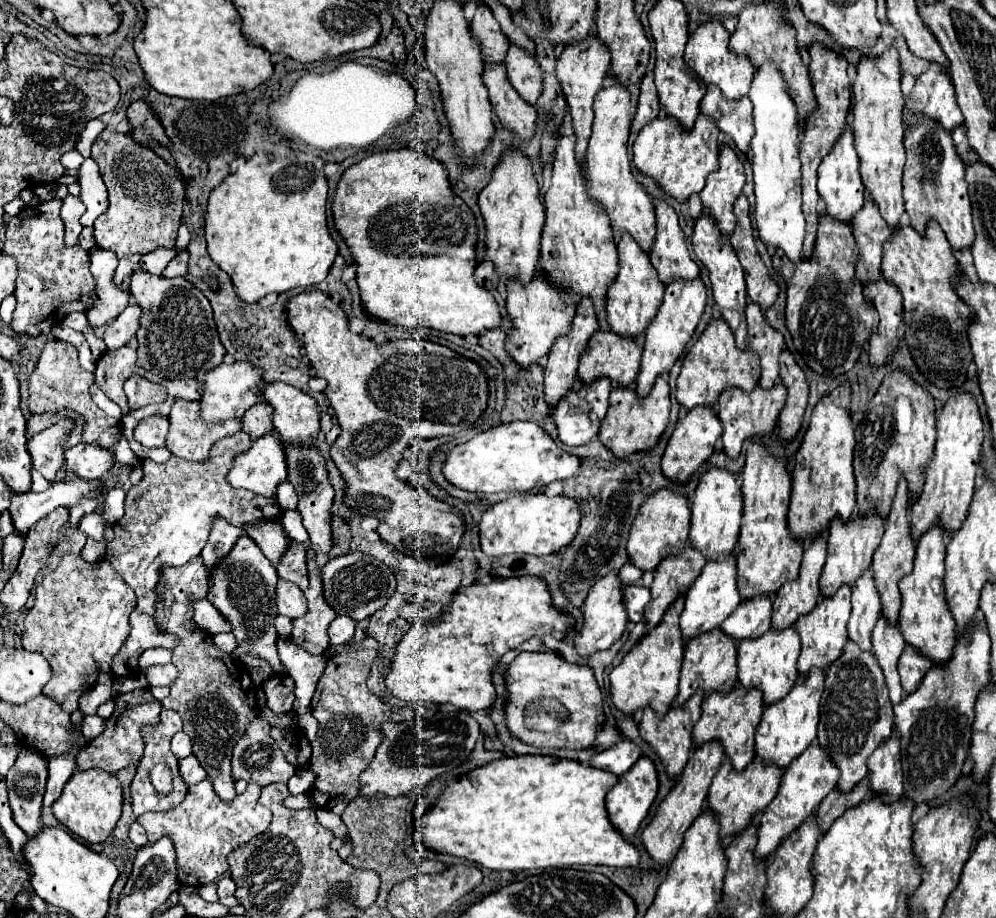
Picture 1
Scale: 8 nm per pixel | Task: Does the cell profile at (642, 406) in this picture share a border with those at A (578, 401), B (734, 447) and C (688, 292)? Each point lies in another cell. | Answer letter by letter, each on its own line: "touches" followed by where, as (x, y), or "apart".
A: touches (606, 411)
B: apart
C: touches (650, 389)

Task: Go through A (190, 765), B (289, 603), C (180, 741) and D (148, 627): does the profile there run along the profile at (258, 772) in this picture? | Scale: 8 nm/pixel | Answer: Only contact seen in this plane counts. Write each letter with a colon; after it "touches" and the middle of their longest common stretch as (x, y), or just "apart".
A: apart
B: apart
C: apart
D: apart

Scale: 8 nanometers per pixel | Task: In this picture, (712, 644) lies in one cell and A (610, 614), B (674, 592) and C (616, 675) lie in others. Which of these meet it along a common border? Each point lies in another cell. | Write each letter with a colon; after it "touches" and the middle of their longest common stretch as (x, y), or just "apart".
A: apart
B: apart
C: touches (679, 673)

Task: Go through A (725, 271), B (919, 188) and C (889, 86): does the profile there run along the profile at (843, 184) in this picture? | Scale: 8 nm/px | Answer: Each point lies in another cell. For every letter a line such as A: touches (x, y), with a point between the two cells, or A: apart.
A: apart
B: apart
C: touches (858, 159)

